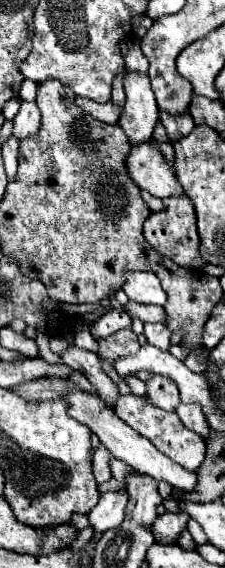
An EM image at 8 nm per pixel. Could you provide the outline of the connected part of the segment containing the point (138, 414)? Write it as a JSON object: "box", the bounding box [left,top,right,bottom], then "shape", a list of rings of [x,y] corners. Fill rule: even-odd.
{"box":[116,395,206,471],"shape":[[[122,395],[116,403],[116,413],[124,423],[128,423],[132,429],[136,429],[142,437],[148,437],[148,441],[158,451],[168,455],[172,461],[176,461],[184,469],[196,471],[202,465],[204,455],[206,455],[206,443],[198,433],[186,429],[182,425],[182,421],[176,417],[176,413],[166,413],[154,405],[148,405],[142,397],[136,397],[136,395]]]}

